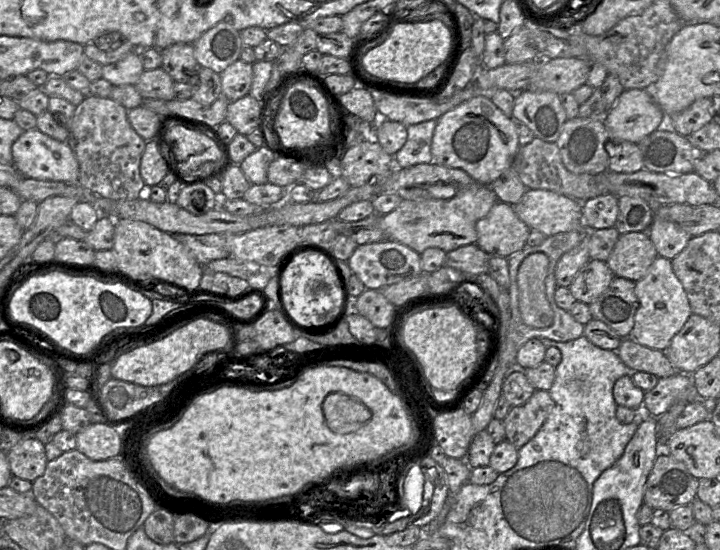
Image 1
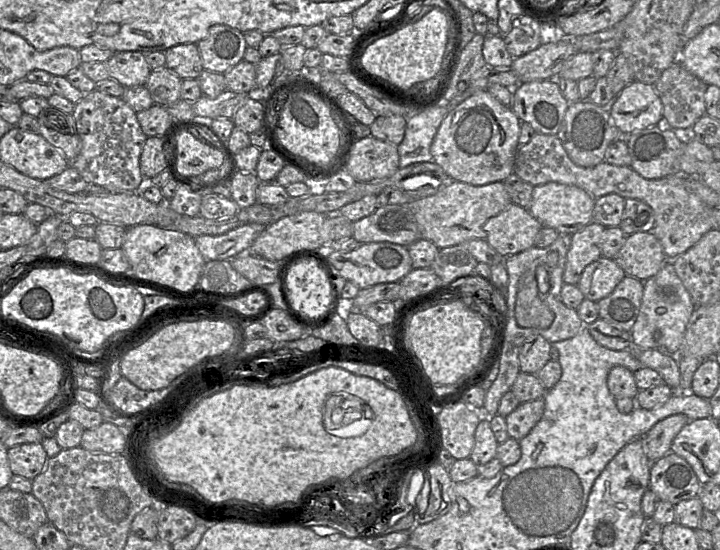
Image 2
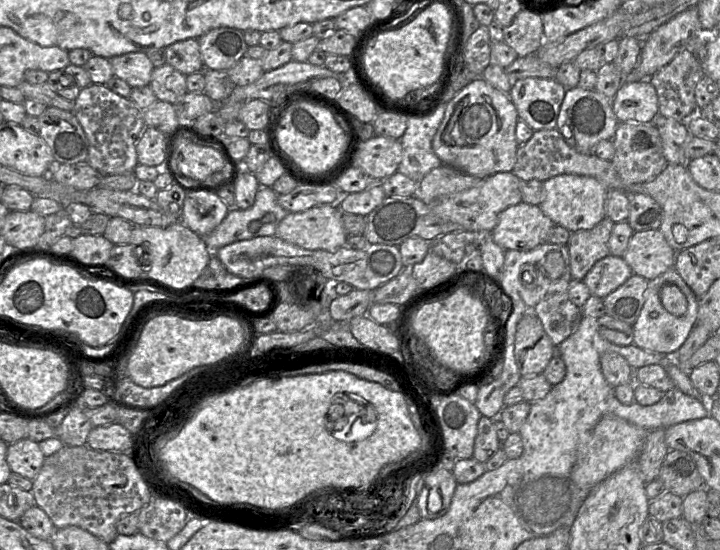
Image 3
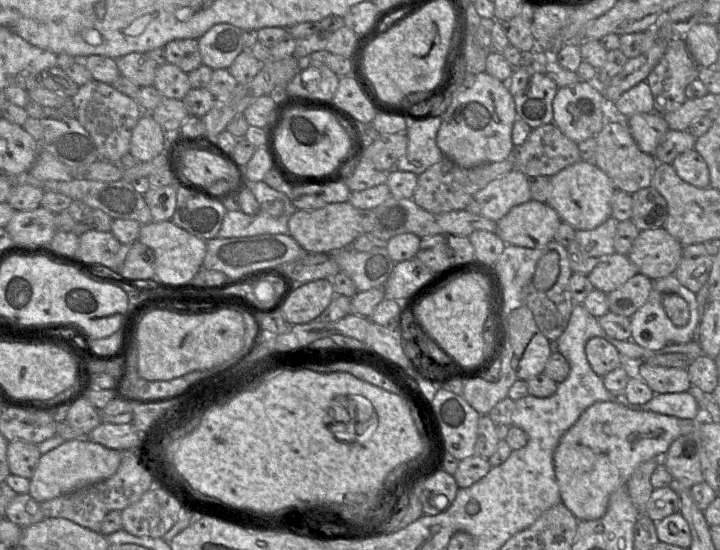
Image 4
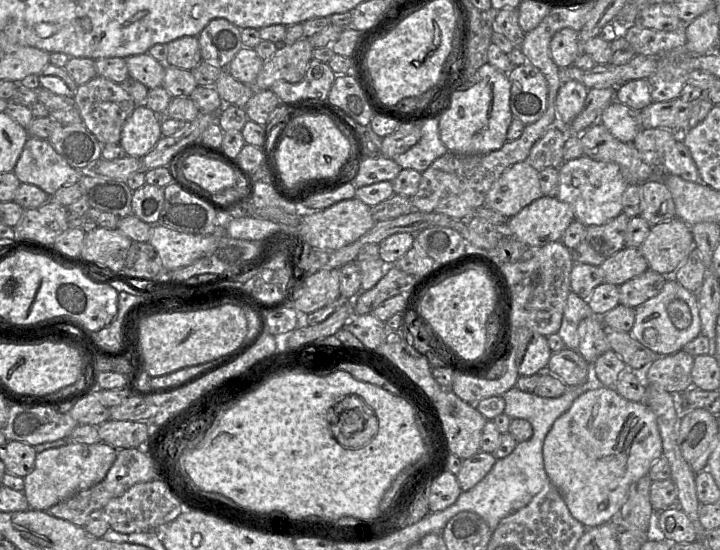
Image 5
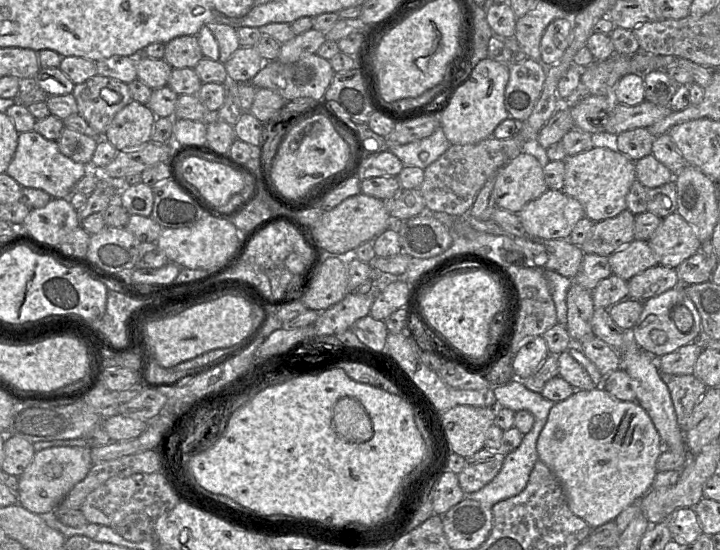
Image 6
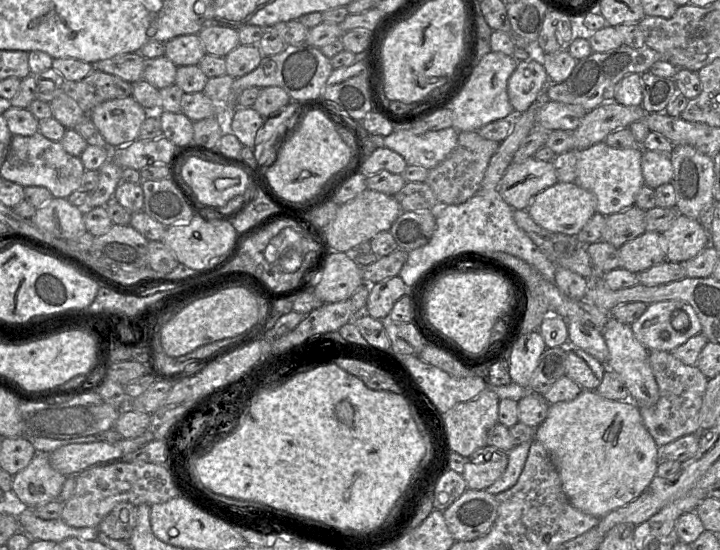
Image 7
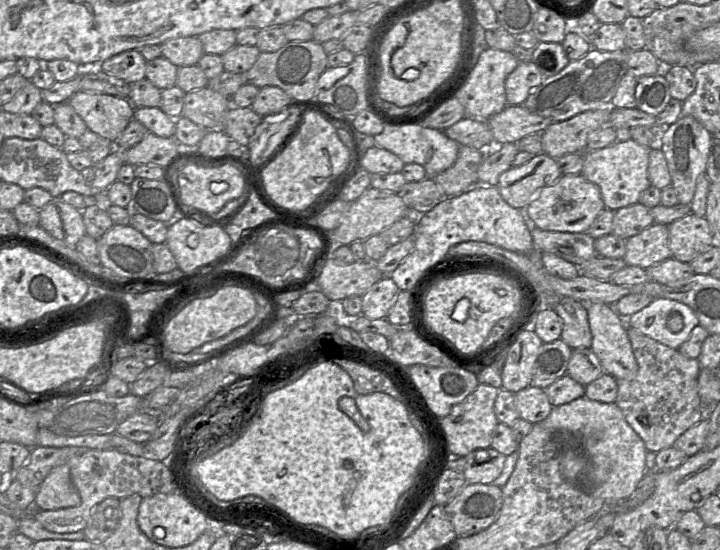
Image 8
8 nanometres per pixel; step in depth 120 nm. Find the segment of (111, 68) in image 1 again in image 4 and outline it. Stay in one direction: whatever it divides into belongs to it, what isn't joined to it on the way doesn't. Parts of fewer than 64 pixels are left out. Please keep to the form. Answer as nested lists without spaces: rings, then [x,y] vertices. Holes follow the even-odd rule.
[[[133,52],[115,59],[120,75],[135,83],[138,87],[154,84],[157,64],[147,53]]]

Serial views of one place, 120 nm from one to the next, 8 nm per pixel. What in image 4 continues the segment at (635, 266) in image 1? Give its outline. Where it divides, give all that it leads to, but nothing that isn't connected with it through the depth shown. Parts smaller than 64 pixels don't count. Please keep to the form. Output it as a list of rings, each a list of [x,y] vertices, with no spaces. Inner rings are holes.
[[[659,227],[640,231],[627,256],[639,273],[657,280],[674,275],[683,247],[664,227]]]

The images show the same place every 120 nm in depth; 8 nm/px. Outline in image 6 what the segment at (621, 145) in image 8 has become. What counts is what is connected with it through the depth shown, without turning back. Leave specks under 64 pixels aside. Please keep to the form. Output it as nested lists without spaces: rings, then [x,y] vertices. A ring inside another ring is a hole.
[[[604,144],[566,157],[564,186],[562,191],[576,199],[582,205],[585,216],[595,223],[607,218],[612,218],[627,209],[626,196],[635,180],[635,162],[619,152],[613,144]]]

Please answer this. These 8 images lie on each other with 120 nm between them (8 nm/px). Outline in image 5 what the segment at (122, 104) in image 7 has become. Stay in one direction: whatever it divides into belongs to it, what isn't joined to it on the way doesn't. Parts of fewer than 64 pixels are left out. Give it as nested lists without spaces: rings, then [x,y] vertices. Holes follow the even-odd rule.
[[[144,103],[136,106],[121,131],[119,144],[126,155],[136,158],[145,156],[162,137],[162,117]]]

